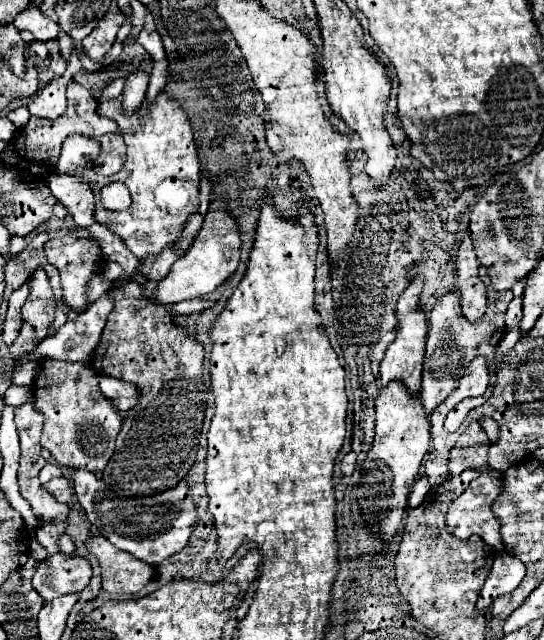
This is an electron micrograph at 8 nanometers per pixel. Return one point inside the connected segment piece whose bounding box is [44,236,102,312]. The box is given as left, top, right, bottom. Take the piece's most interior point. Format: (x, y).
(76, 259)

